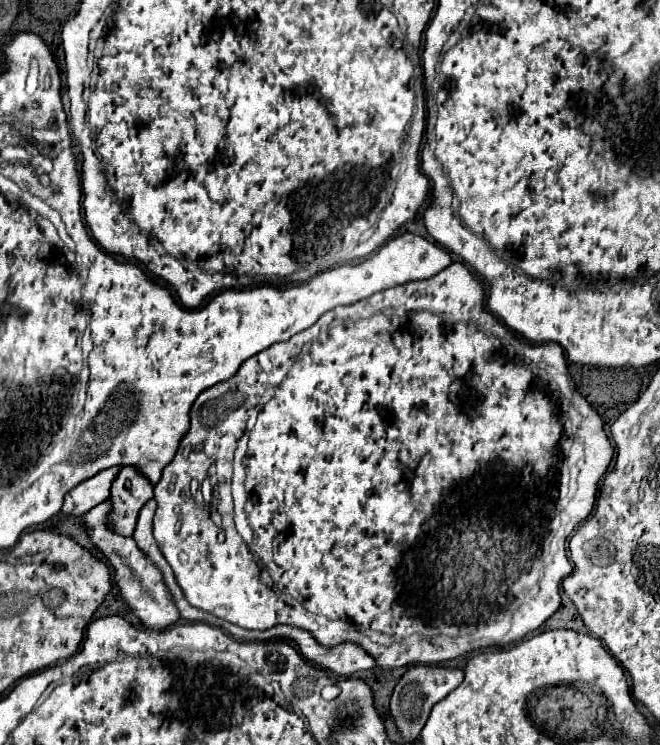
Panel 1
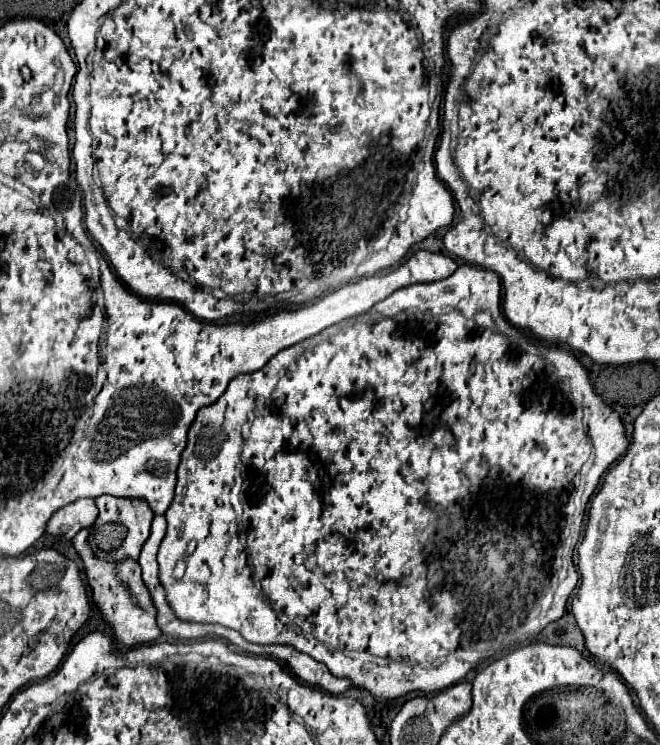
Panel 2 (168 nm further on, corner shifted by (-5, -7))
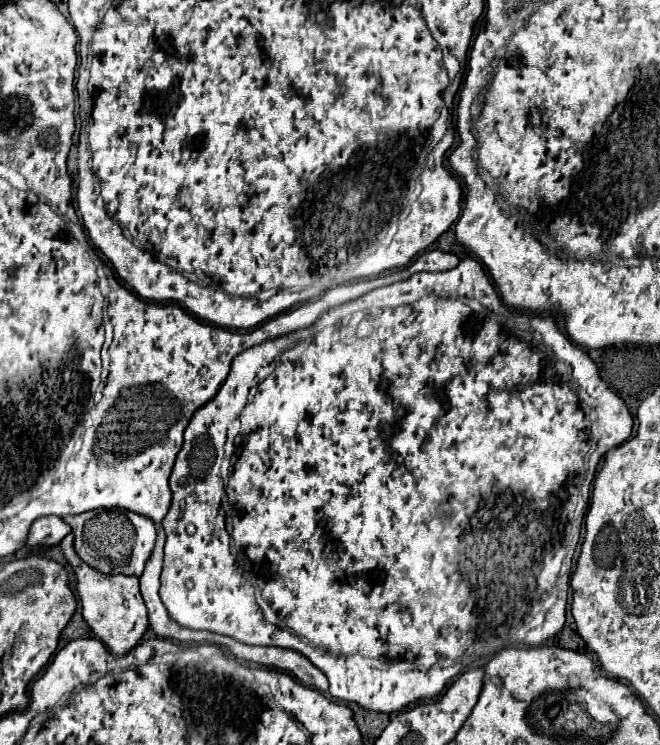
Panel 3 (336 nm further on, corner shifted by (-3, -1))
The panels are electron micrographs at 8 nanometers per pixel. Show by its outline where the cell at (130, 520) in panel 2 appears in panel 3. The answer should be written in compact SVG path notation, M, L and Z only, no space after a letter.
M96 511L64 517L64 521L72 527L76 535L74 547L78 557L102 573L124 573L140 577L144 563L148 561L154 547L156 539L154 521L144 515L136 515L132 511L126 513L128 519L94 519L94 515Z

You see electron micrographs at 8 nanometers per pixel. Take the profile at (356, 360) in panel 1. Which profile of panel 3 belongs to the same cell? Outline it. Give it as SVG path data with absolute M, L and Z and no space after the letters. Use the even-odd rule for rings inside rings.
M462 259L452 271L416 273L404 283L394 283L362 295L362 299L356 299L356 305L360 305L360 309L340 313L340 321L318 321L320 329L300 329L290 335L290 339L278 337L246 349L240 357L236 357L236 361L232 361L228 381L216 397L196 409L184 431L184 445L170 475L172 507L162 519L166 545L160 573L160 597L170 617L184 627L224 633L248 645L294 649L326 673L330 681L330 695L334 699L358 703L364 709L378 713L394 713L418 699L436 699L444 687L474 660L494 655L508 646L518 647L517 643L511 642L511 635L520 623L520 630L525 633L521 645L526 646L542 645L562 629L566 619L564 613L572 558L585 517L580 516L580 497L584 515L590 504L590 487L602 457L612 447L618 447L630 438L634 422L624 401L600 379L594 361L582 349L572 347L570 339L556 325L542 325L542 321L552 319L516 317L514 311L506 311L504 303L500 307L500 295L478 259ZM464 297L478 299L498 317L514 317L514 321L462 321L468 317L468 309L460 301ZM239 434L240 453L236 455L236 465L228 477L230 503L234 507L230 537L226 531L226 513L220 505L226 493L220 477L220 465L222 459L231 460Z

